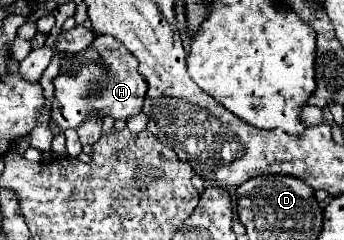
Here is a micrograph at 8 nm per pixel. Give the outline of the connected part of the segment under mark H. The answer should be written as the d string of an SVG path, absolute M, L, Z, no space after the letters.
M99 35L91 43L95 49L99 49L103 57L103 65L107 67L107 73L99 69L99 65L91 65L91 69L83 69L83 73L77 75L59 75L55 85L55 99L51 105L51 119L57 127L65 129L77 129L79 121L87 117L87 113L103 113L103 117L111 115L113 119L127 119L137 113L141 113L143 99L147 93L147 83L137 71L137 59L111 35Z

